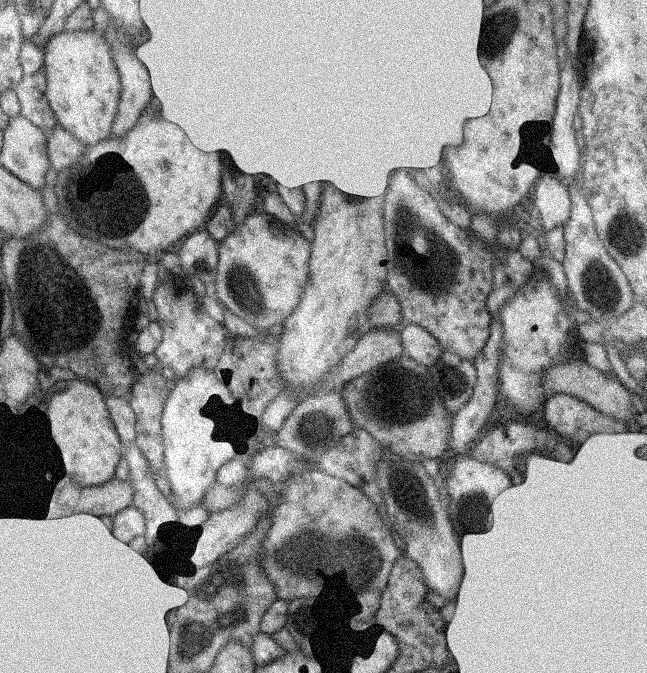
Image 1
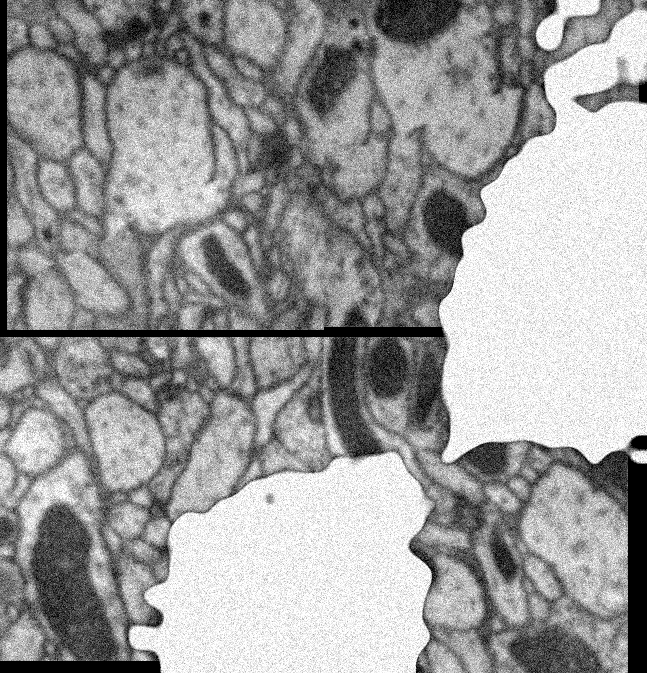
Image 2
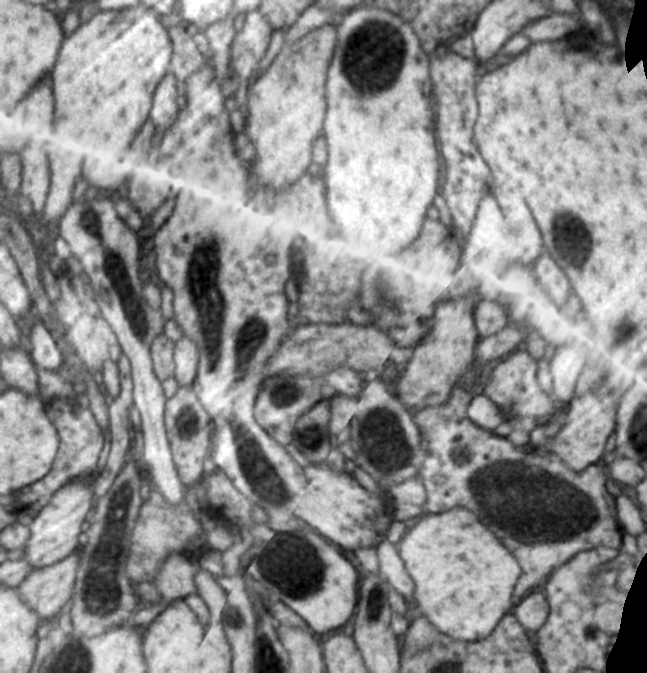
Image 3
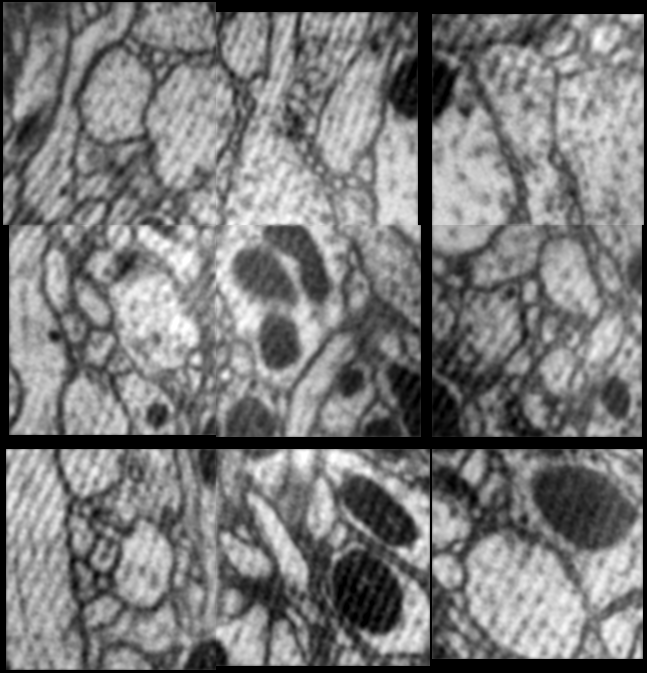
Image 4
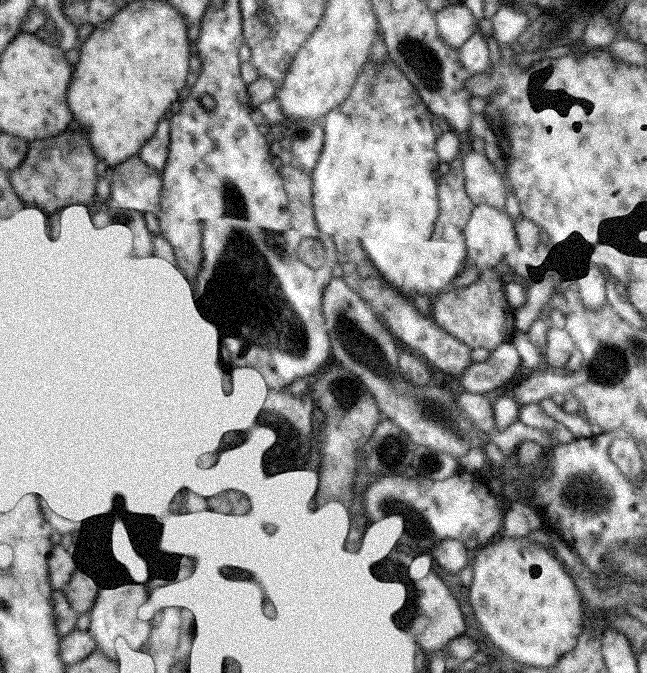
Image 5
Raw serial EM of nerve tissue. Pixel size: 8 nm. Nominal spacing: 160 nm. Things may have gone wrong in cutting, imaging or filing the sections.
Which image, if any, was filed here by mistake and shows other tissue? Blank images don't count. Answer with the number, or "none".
none

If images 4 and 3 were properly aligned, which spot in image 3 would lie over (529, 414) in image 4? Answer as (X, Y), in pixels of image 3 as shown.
(483, 422)

